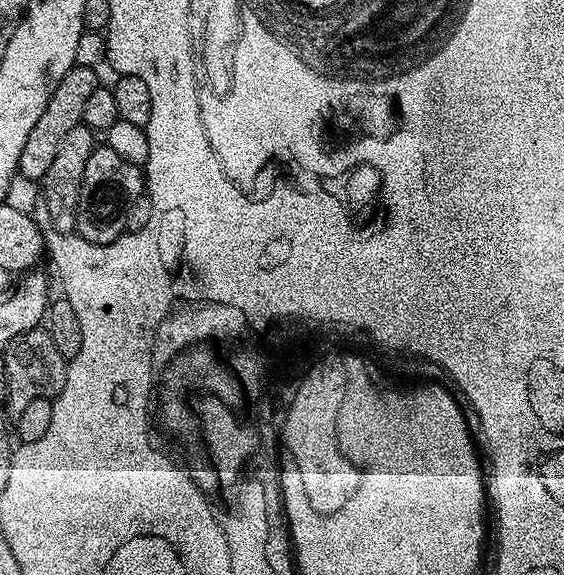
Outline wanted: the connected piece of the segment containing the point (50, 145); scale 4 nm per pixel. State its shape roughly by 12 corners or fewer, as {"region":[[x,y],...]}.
{"region":[[73,65],[35,122],[17,171],[39,182],[83,121],[97,72]]}

